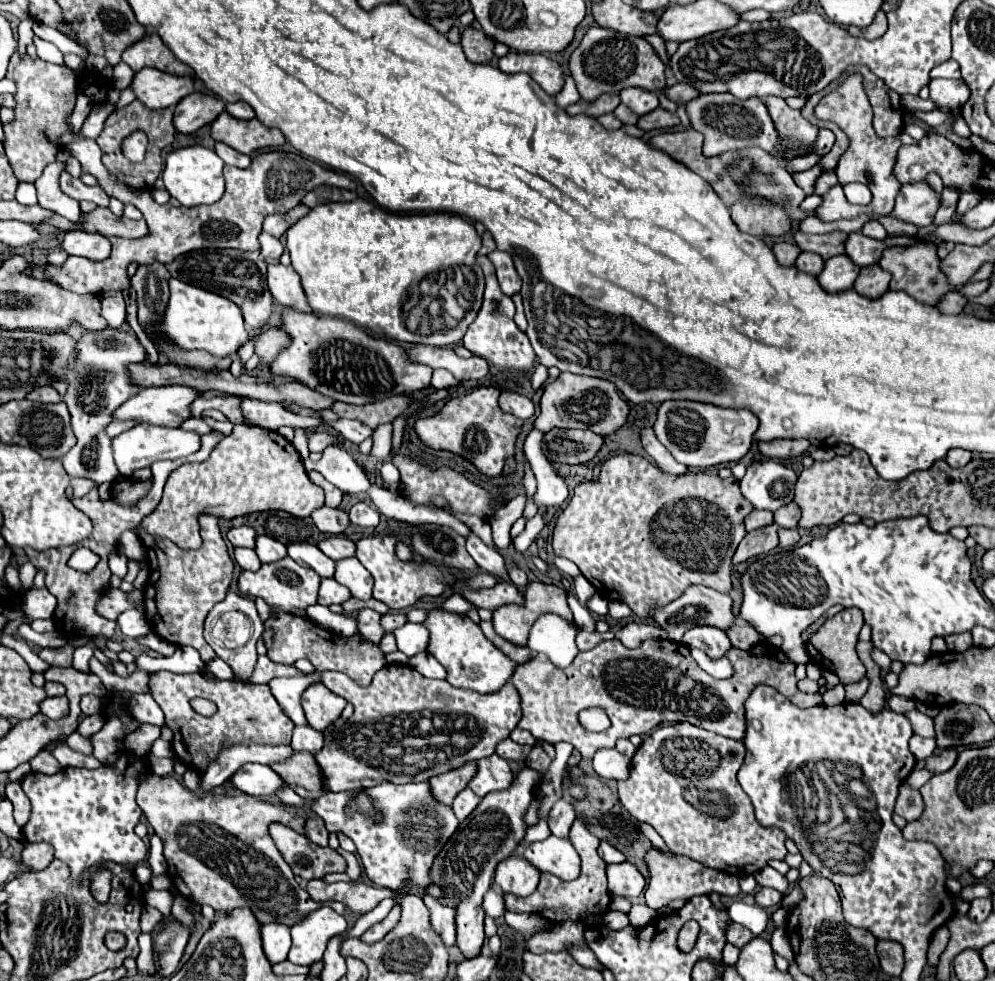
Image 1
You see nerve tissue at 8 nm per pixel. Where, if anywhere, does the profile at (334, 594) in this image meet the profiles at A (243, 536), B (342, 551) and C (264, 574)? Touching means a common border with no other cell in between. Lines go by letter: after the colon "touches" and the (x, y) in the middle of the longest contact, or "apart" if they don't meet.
A: apart
B: apart
C: touches (318, 589)

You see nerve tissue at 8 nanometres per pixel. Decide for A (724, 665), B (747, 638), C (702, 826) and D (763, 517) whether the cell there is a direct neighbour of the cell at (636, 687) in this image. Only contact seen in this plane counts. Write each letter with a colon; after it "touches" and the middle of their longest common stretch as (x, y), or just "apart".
A: touches (710, 674)
B: touches (748, 648)
C: touches (707, 730)
D: apart

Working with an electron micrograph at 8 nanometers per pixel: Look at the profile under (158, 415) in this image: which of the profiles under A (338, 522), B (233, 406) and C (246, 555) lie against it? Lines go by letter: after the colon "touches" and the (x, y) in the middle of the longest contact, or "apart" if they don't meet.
A: apart
B: touches (192, 406)
C: apart

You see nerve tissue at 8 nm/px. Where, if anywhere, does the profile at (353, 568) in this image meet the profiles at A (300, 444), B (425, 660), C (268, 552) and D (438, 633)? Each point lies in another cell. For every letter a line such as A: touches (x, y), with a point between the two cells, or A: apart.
A: apart
B: apart
C: apart
D: apart

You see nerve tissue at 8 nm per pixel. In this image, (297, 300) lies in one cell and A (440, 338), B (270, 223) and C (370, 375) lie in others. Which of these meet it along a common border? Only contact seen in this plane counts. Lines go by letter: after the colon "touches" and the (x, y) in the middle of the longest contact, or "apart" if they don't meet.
A: touches (302, 287)
B: apart
C: touches (296, 309)

